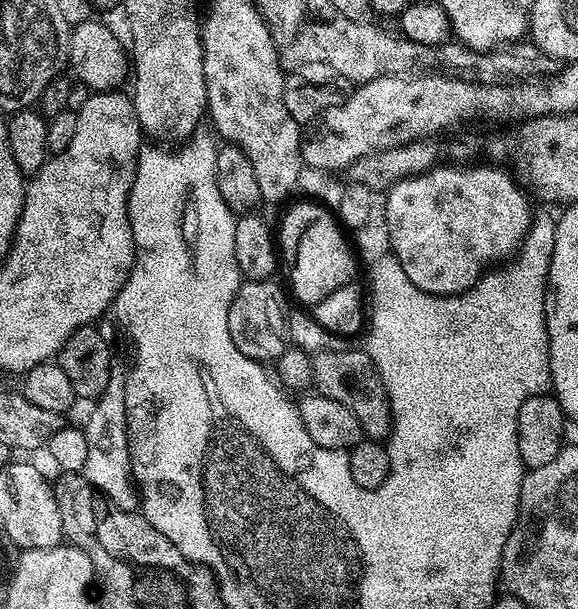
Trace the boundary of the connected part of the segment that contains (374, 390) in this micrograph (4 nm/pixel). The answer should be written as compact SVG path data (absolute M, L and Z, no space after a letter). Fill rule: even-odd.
M356 347L346 351L322 351L312 357L312 383L315 392L326 399L335 399L342 407L350 407L362 423L365 438L383 442L392 435L392 404L388 398L386 378L376 365Z

